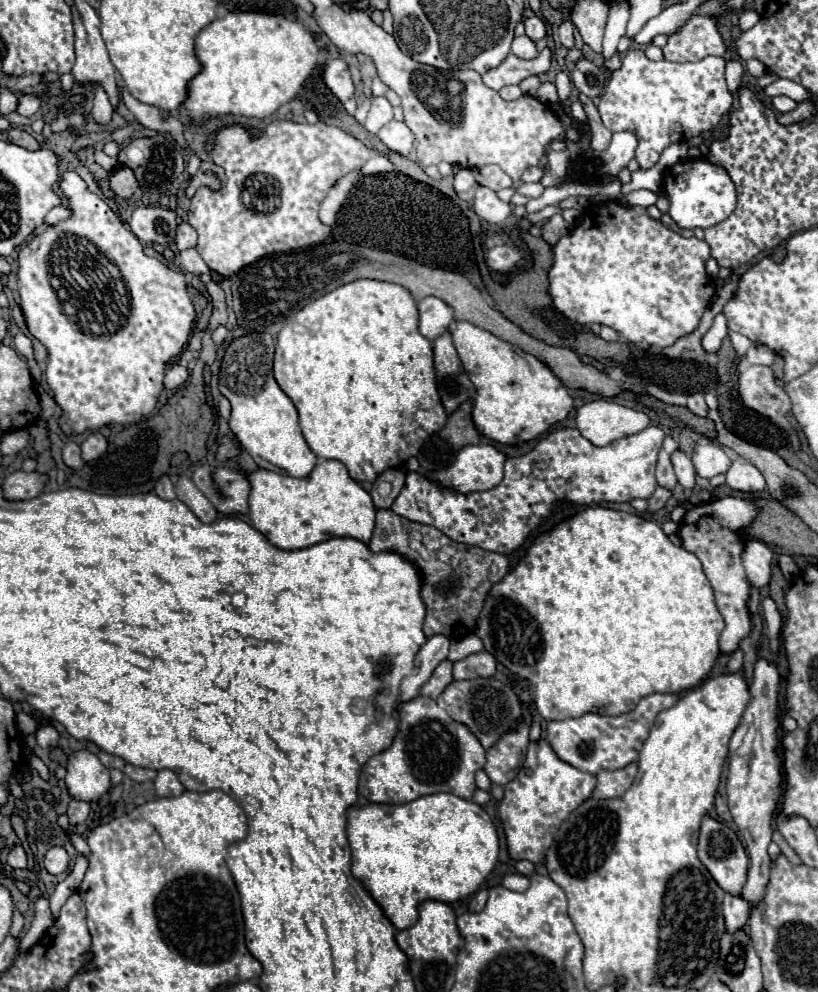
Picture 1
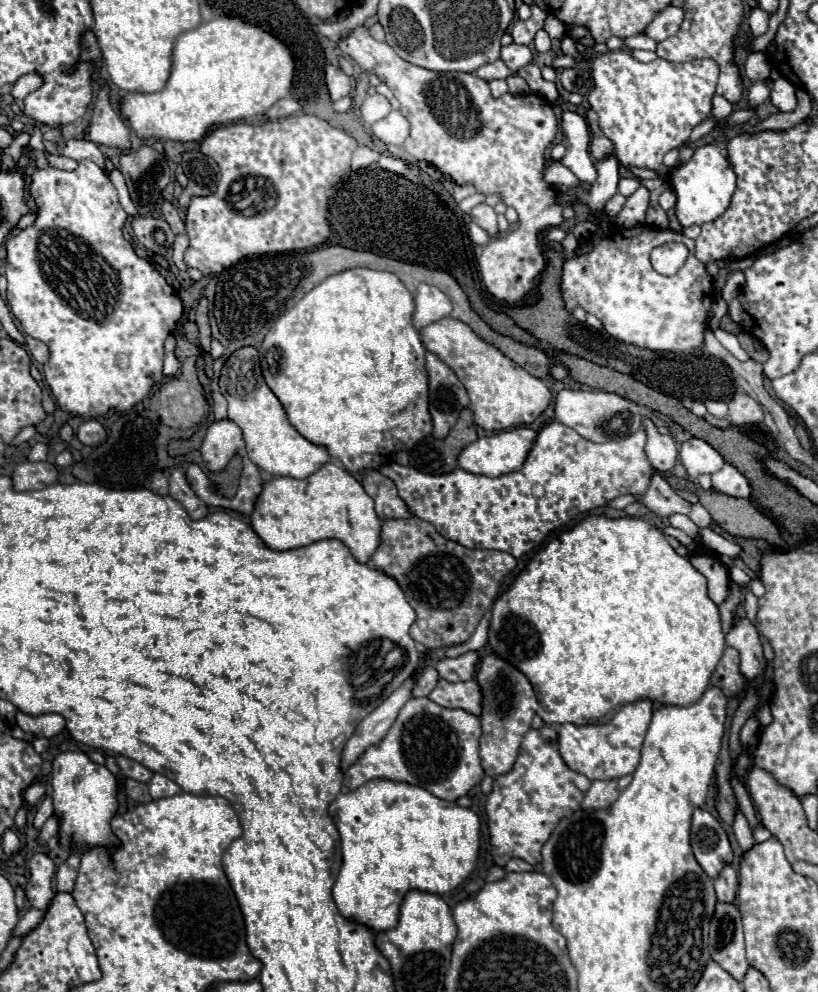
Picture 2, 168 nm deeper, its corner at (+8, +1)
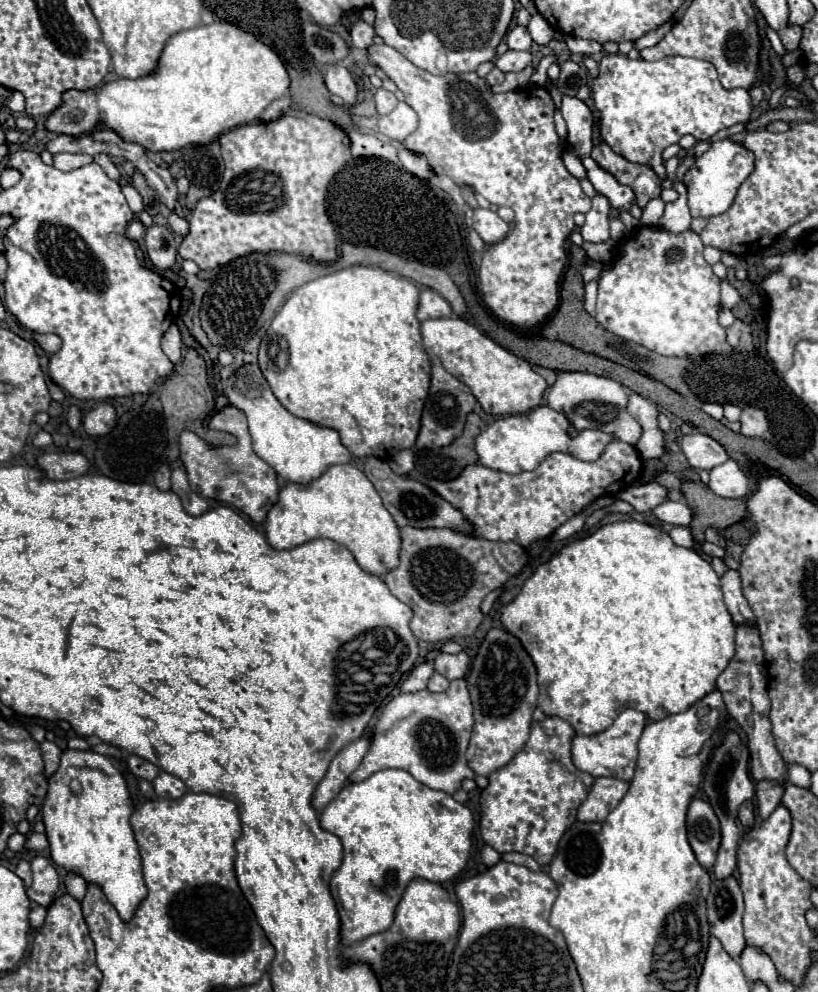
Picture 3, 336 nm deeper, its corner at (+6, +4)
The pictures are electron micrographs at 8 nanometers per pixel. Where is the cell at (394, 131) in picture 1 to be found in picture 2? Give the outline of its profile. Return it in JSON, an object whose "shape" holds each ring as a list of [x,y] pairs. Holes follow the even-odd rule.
{"shape":[[[396,97],[392,99],[388,99],[388,103],[390,103],[390,107],[392,107],[392,113],[388,113],[382,121],[374,123],[374,125],[372,125],[372,133],[374,133],[380,141],[384,141],[386,145],[402,145],[402,143],[406,141],[406,137],[408,137],[410,125],[408,125],[406,117],[400,113],[400,107],[402,107],[400,101],[398,101]],[[392,99],[398,103],[398,109],[394,109]]]}

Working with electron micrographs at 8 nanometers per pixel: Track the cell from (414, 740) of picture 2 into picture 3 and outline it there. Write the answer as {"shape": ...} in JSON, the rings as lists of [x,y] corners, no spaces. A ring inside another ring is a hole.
{"shape":[[[466,680],[450,682],[450,688],[442,694],[420,690],[414,694],[398,694],[392,698],[378,716],[372,730],[372,742],[362,758],[360,766],[350,774],[350,782],[362,782],[370,774],[384,768],[402,768],[410,772],[418,782],[454,794],[464,778],[476,774],[466,764],[466,748],[470,742],[474,718],[472,702],[466,690]]]}

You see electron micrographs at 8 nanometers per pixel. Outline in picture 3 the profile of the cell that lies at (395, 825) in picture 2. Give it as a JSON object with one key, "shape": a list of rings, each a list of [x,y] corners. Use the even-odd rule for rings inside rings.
{"shape":[[[388,768],[372,774],[364,782],[346,784],[320,812],[320,826],[336,834],[344,846],[342,866],[330,878],[330,892],[340,916],[340,944],[350,946],[390,928],[396,904],[410,880],[426,878],[430,882],[446,882],[466,866],[474,818],[472,812],[464,804],[458,804],[450,794],[420,784],[406,770]]]}

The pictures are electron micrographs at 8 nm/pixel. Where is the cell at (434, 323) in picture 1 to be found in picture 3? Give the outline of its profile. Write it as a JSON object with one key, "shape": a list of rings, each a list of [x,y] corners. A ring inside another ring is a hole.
{"shape":[[[424,290],[420,294],[420,306],[418,306],[418,320],[428,320],[428,318],[444,318],[444,316],[452,316],[452,308],[450,304],[434,290]]]}

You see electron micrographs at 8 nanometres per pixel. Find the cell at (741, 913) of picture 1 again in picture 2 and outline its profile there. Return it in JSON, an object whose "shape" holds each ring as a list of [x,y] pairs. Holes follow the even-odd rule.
{"shape":[[[726,865],[722,873],[714,879],[714,889],[716,897],[720,903],[734,903],[736,899],[736,889],[738,889],[738,873],[734,871],[732,865]]]}

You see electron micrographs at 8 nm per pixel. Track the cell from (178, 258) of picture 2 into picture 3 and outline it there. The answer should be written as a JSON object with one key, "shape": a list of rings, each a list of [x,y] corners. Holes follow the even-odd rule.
{"shape":[[[172,212],[168,216],[168,226],[172,228],[172,232],[176,232],[180,236],[186,236],[188,234],[188,222],[184,218],[180,218],[176,212]]]}

